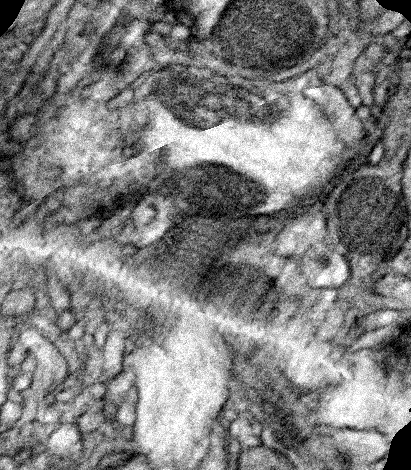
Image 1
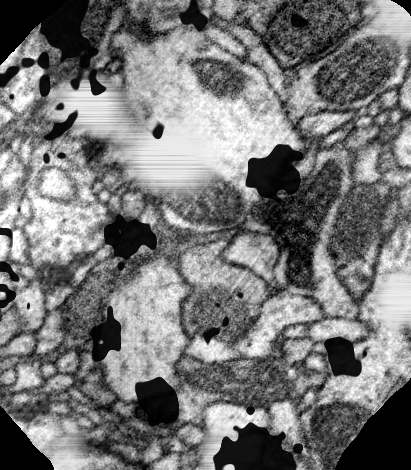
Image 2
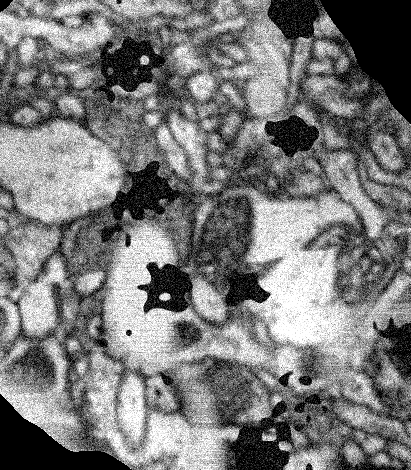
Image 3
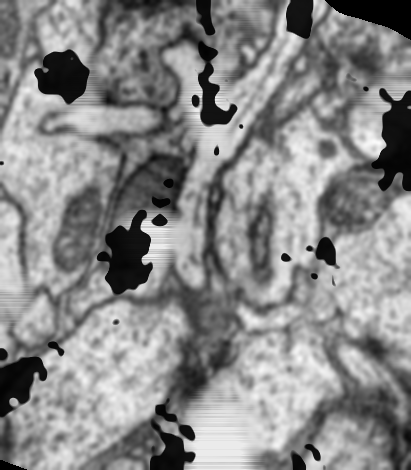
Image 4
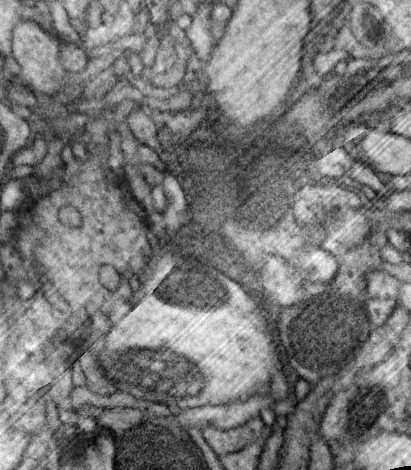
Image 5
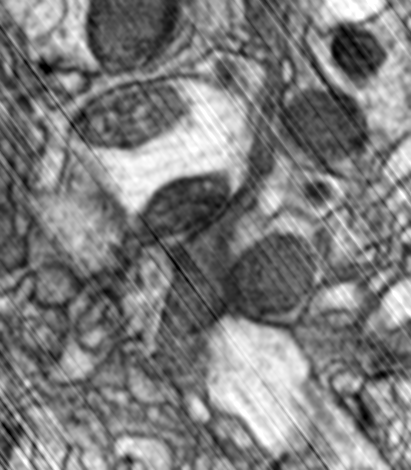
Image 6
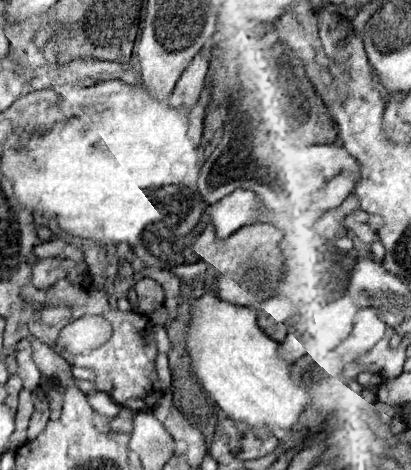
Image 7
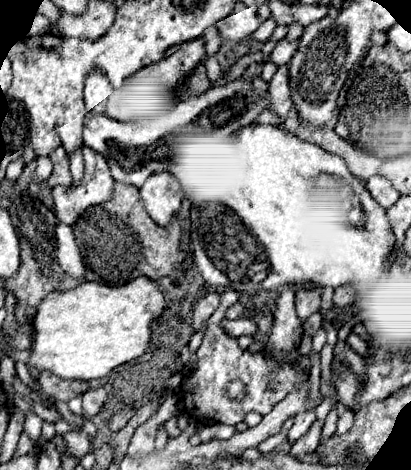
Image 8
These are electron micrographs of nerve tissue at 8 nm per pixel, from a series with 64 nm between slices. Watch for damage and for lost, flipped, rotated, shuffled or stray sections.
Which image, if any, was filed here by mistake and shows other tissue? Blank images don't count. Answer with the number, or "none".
4

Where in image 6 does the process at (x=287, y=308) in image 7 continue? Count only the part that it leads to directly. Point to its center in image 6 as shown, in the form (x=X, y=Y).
(x=347, y=295)

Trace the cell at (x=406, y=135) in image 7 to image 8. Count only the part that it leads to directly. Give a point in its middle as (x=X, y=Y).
(x=100, y=12)

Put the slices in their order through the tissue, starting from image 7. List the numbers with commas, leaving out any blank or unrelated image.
7, 2, 8, 3, 6, 1, 5

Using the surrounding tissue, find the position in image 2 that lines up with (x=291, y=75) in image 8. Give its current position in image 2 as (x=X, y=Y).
(x=352, y=102)

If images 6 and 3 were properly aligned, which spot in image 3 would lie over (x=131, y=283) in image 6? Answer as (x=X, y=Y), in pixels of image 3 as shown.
(x=207, y=152)

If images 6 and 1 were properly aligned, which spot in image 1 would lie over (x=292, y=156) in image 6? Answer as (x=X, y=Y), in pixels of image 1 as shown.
(x=326, y=220)

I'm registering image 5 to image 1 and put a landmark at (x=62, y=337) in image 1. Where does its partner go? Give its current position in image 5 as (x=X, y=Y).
(x=126, y=50)

